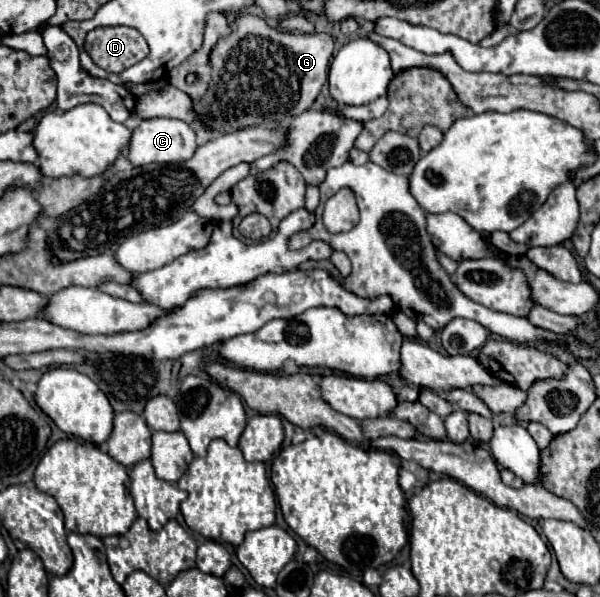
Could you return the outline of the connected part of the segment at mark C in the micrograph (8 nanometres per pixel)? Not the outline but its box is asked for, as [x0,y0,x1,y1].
[128,117,196,167]

